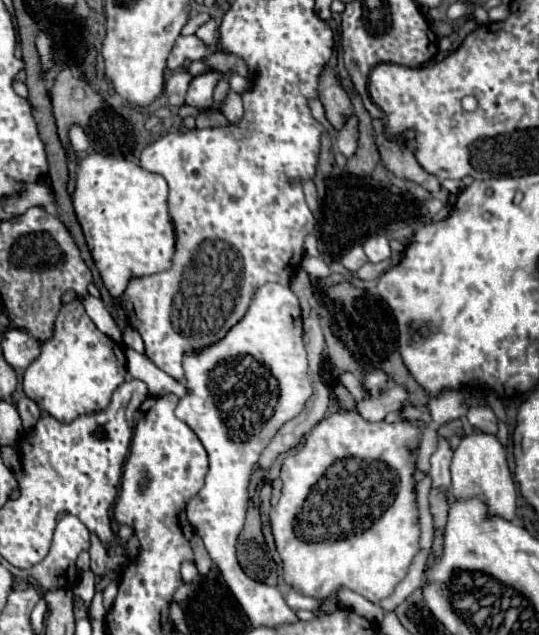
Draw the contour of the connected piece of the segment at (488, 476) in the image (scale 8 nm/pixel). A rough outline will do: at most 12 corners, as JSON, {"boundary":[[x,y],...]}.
{"boundary":[[465,435],[453,453],[451,491],[515,517],[505,445]]}

